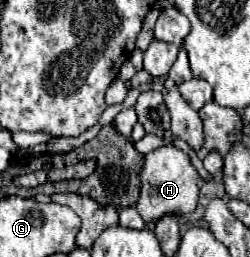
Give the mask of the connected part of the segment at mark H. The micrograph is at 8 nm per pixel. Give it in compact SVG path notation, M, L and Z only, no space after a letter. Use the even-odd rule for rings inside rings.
M162 145L144 157L144 169L140 173L140 199L136 211L144 221L156 221L164 215L192 213L198 205L198 173L192 167L188 155L176 147Z

